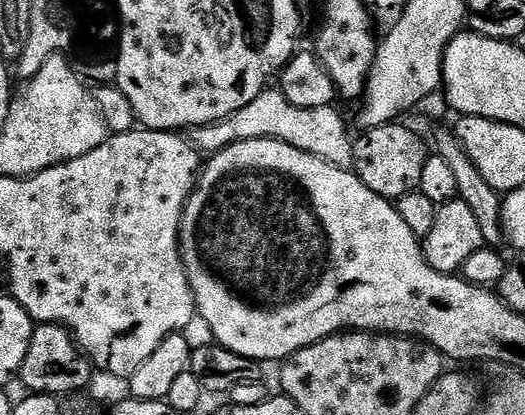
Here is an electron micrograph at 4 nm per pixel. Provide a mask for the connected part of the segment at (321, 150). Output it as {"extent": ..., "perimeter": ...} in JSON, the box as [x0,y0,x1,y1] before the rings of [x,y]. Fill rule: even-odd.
{"extent":[191,88,355,168],"perimeter":[[[266,88],[262,94],[255,96],[251,104],[247,104],[247,108],[243,108],[238,114],[231,115],[223,122],[218,122],[216,126],[200,127],[192,135],[191,142],[198,151],[216,152],[234,146],[236,142],[247,142],[256,138],[274,138],[286,142],[305,154],[330,162],[333,166],[349,168],[354,165],[355,142],[352,137],[349,139],[349,134],[345,131],[345,118],[337,108],[333,106],[306,110],[295,108],[295,104],[287,101],[277,88]]]}

